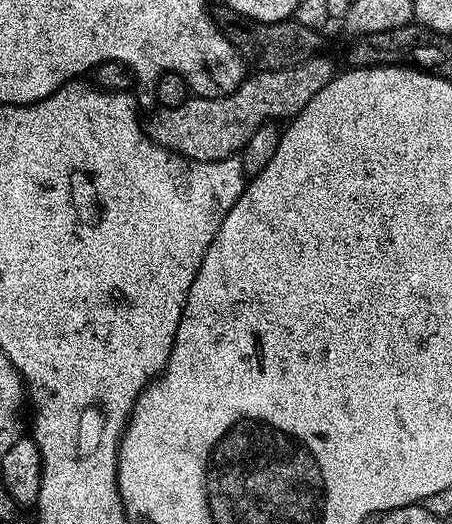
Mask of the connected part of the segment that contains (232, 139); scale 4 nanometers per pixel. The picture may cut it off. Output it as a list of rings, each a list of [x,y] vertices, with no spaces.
[[[317,56],[285,70],[261,69],[253,78],[252,75],[245,77],[240,87],[225,98],[189,96],[180,106],[161,109],[161,114],[146,122],[147,137],[173,155],[194,162],[217,162],[239,155],[246,140],[250,140],[258,128],[280,120],[276,118],[295,118],[332,79],[332,62],[324,57]]]

